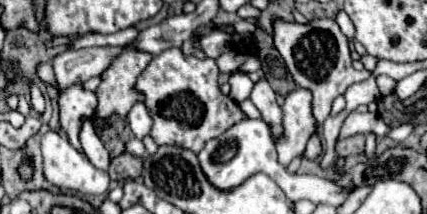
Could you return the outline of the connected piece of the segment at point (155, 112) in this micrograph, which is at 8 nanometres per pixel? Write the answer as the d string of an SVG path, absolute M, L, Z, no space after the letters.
M180 48L156 54L136 78L136 92L144 94L144 104L154 120L150 134L158 146L178 144L180 148L200 152L206 140L218 136L218 132L224 132L230 124L246 118L238 104L220 92L216 62L212 58L200 60L186 56Z

